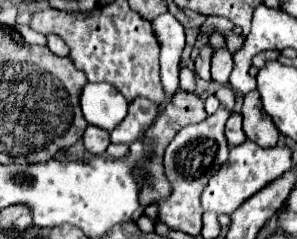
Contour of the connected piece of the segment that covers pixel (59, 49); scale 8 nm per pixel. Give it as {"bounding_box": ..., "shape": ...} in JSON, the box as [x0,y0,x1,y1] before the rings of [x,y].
{"bounding_box":[48,36,70,56],"shape":[[[48,36],[48,48],[56,56],[68,56],[68,52],[70,52],[70,48],[60,40],[60,36]]]}

